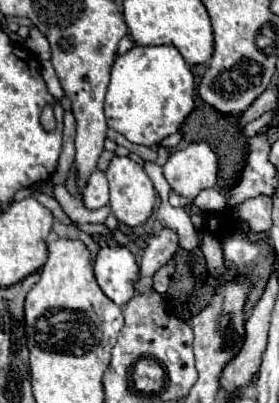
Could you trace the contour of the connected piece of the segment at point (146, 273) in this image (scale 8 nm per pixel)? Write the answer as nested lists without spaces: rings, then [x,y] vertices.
[[[161,228],[149,238],[147,248],[143,252],[143,258],[141,258],[139,278],[133,284],[135,294],[149,296],[149,292],[153,292],[153,276],[155,276],[155,272],[159,268],[163,268],[171,260],[171,256],[175,254],[177,248],[179,248],[177,234],[173,230],[169,230],[169,228]]]

